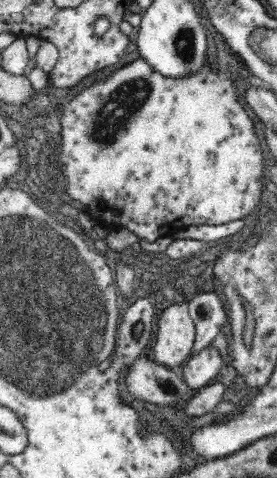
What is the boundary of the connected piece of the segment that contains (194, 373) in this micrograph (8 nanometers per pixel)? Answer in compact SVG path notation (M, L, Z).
M211 344L204 346L200 352L194 353L180 370L182 378L192 387L201 389L202 387L210 385L214 382L214 376L220 372L222 368L222 356L218 354L218 350Z

